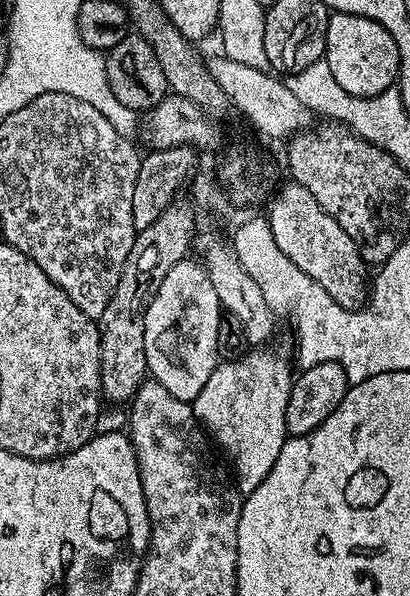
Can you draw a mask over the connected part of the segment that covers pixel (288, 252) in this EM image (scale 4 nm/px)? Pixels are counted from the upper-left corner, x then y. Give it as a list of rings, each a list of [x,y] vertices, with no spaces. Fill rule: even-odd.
[[[287,182],[272,198],[271,205],[265,211],[265,219],[281,254],[285,254],[285,258],[289,258],[297,270],[309,274],[309,278],[313,278],[313,282],[317,282],[317,286],[321,286],[321,290],[333,298],[333,302],[343,308],[358,308],[368,299],[369,268],[363,263],[359,248],[353,238],[349,238],[349,234],[345,234],[345,230],[341,230],[341,226],[337,226],[333,217],[320,206],[317,198],[305,190],[305,186]]]

